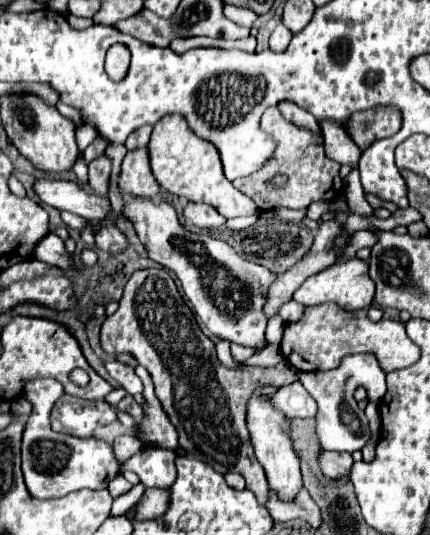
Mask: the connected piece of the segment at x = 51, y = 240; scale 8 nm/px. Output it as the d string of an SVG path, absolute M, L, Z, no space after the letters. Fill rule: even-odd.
M53 232L43 236L43 240L39 240L33 254L35 254L37 260L49 262L57 268L71 268L71 258L65 254L65 246L63 246L61 238L55 236Z

